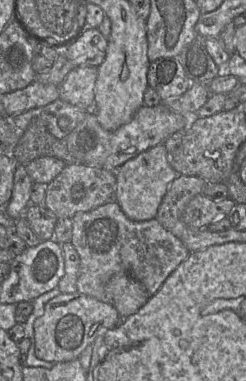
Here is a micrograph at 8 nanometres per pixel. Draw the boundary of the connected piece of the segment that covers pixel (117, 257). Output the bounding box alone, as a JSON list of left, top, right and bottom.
[70,201,191,302]

